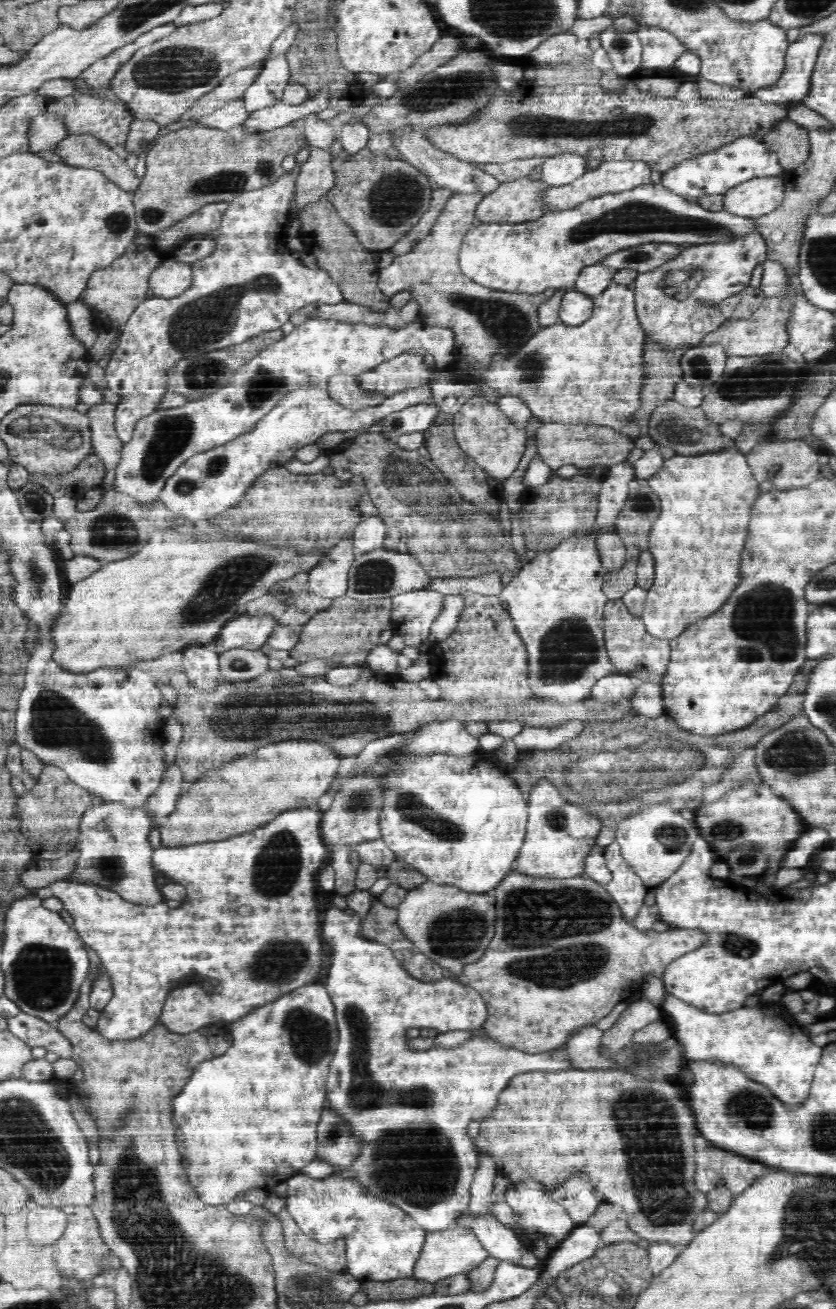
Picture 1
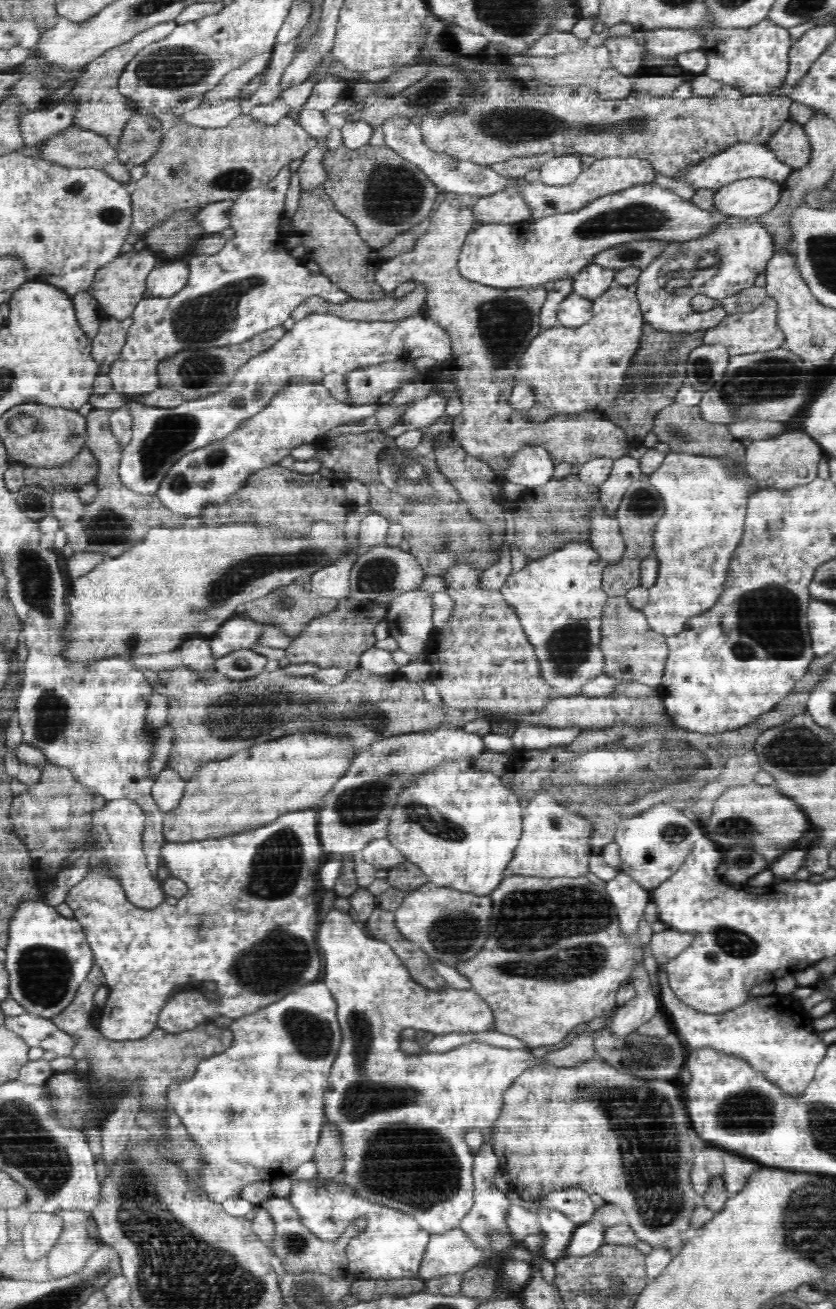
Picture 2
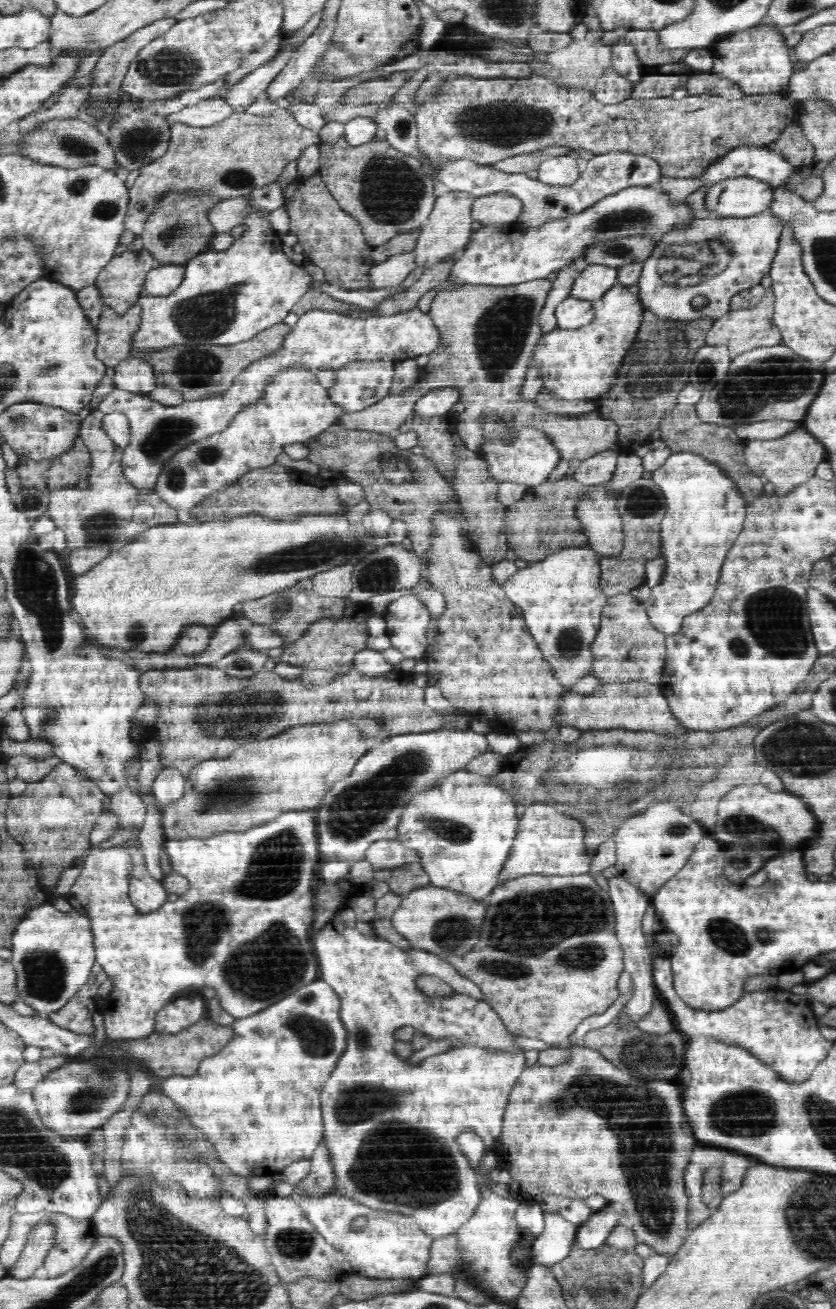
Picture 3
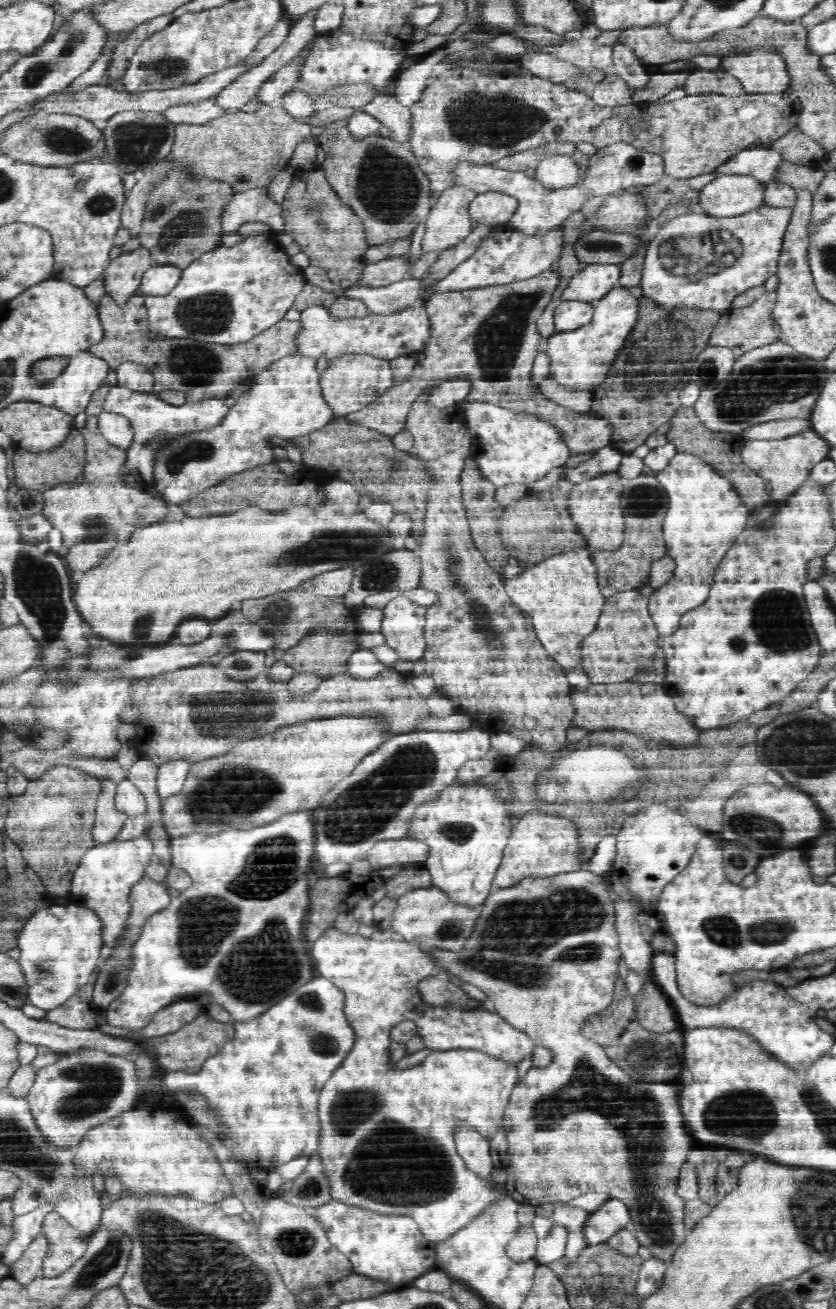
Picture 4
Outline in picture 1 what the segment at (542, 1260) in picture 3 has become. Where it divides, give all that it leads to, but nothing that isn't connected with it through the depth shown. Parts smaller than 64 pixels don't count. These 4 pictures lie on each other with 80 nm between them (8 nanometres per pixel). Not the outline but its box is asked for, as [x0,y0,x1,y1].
[505,1181,576,1254]

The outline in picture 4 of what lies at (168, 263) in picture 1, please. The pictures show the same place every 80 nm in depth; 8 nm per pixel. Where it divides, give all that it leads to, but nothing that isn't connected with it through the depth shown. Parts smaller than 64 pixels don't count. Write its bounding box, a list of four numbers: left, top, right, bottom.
[138,264,181,296]

